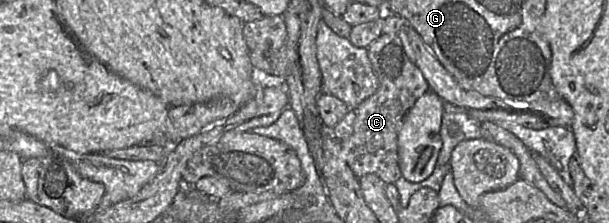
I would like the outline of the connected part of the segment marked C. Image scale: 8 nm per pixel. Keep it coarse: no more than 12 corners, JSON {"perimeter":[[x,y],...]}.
{"perimeter":[[396,35],[367,48],[377,91],[341,141],[358,179],[402,177],[398,132],[430,91]]}

